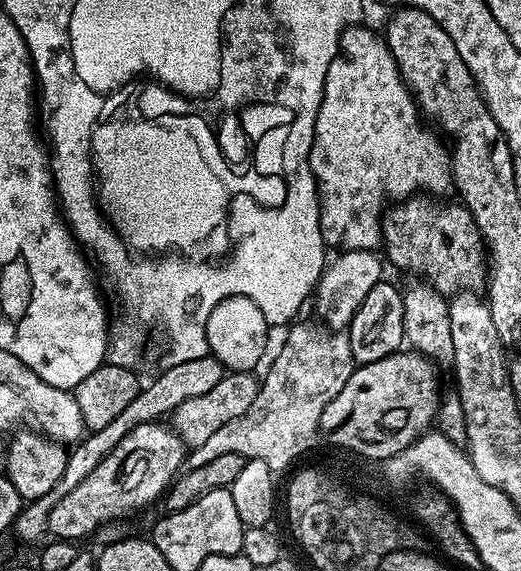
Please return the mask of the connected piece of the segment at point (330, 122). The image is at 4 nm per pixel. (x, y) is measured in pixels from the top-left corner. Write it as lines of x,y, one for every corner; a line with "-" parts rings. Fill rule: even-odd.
356,25
347,27
341,35
340,50
334,60
331,61
330,68
327,69
326,81
322,91
322,103
319,105
318,116
315,117
313,144
309,150
311,173
317,182
317,193
321,196
321,236
323,237
326,248
333,249
333,247
337,247
336,250
338,252
376,252
382,246
381,216
383,214
383,208
386,206
385,199
389,199
388,201
400,201
418,193
428,193
433,197
441,197
444,196
441,194
445,190
450,190
453,187
451,151
447,146
446,140
436,130
430,129
423,122
422,116
419,114
417,100
414,99
412,91
410,91
408,85
403,81
403,77
397,68
395,57
391,53
389,46
386,45
384,38
378,32
376,35
375,32
368,31
363,26

